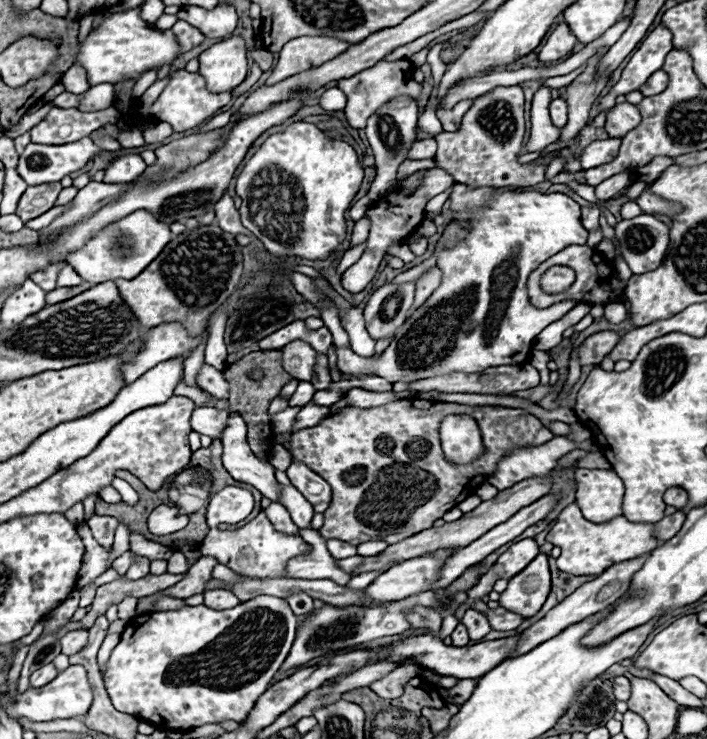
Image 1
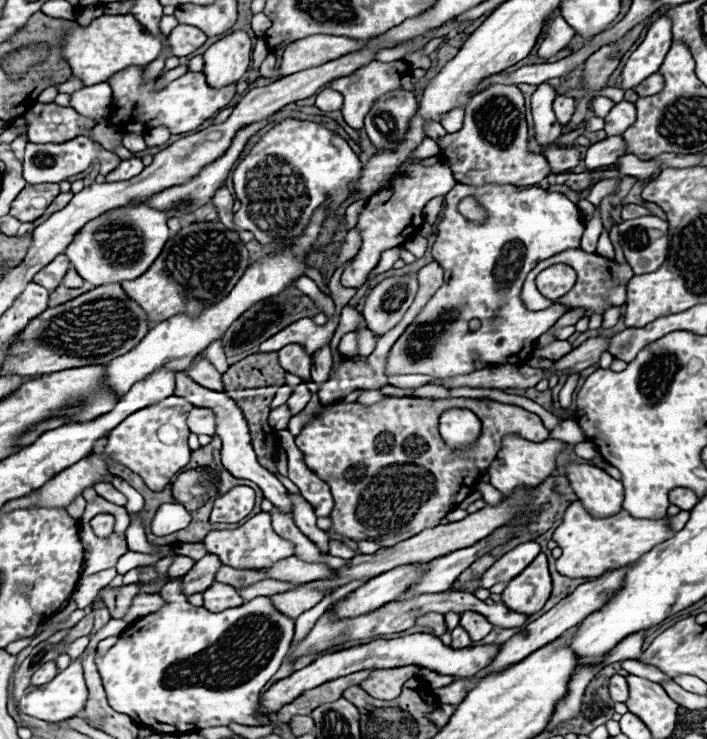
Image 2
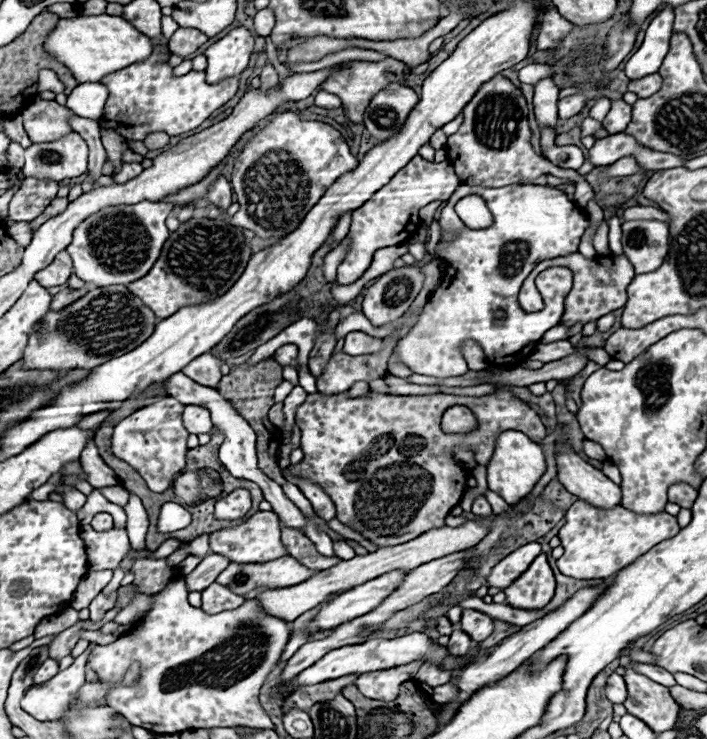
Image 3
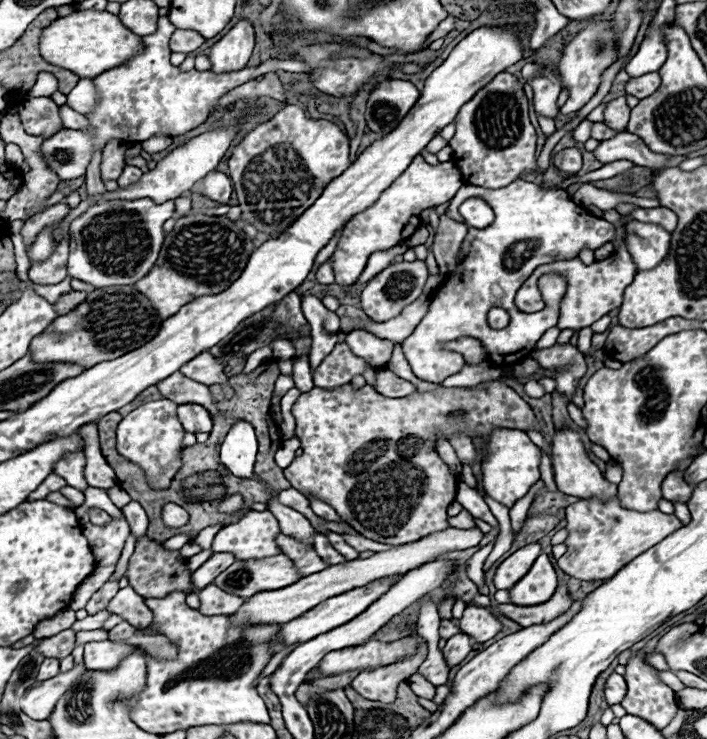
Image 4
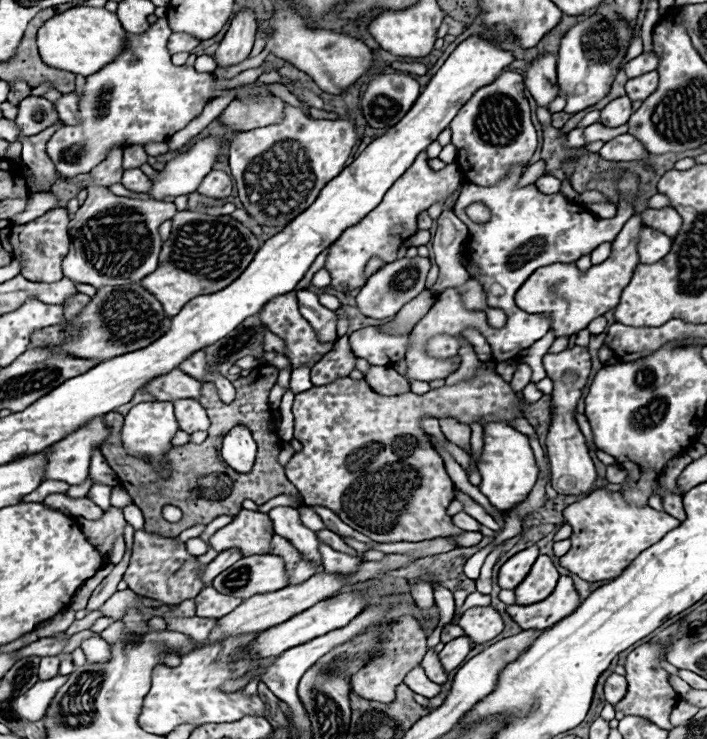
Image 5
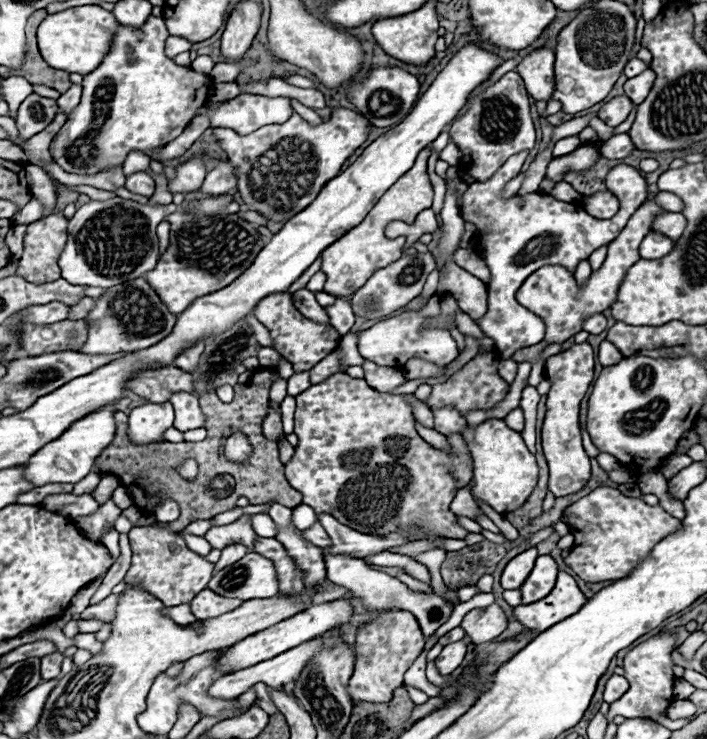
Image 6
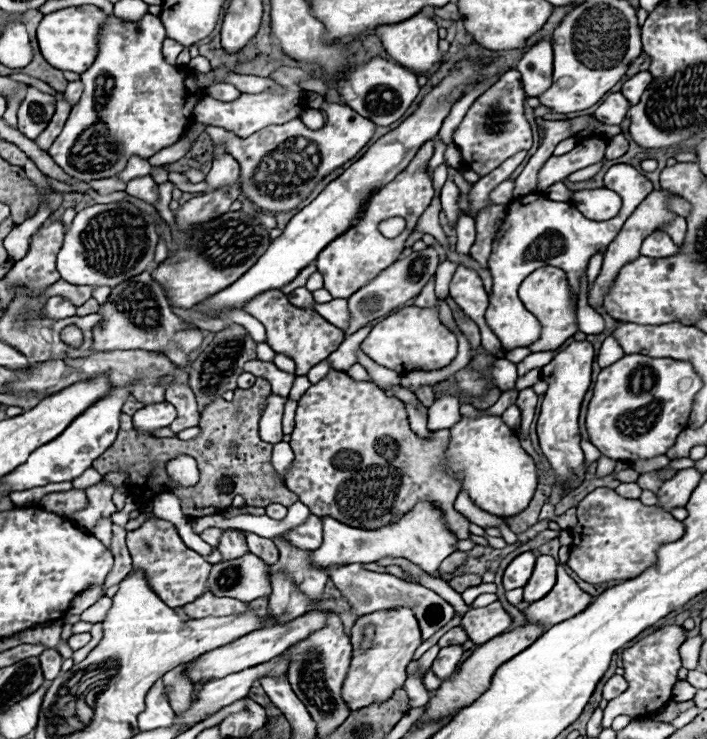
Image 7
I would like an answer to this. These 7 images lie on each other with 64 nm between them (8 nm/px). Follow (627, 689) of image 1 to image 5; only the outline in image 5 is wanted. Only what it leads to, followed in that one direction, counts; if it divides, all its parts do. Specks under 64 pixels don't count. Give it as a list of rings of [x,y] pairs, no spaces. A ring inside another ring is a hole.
[[[612,674],[608,680],[606,680],[606,686],[604,686],[604,694],[606,694],[606,702],[608,704],[618,704],[624,694],[626,694],[626,678],[620,676],[620,674]]]

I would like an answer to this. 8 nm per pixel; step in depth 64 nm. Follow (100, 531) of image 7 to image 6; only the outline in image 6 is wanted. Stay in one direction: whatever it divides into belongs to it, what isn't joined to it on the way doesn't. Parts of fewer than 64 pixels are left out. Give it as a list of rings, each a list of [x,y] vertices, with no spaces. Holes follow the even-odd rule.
[[[110,530],[110,532],[106,532],[106,536],[102,536],[102,544],[110,550],[110,554],[112,554],[114,560],[120,556],[120,550],[118,550],[120,542],[118,540],[120,540],[120,534],[116,530]]]

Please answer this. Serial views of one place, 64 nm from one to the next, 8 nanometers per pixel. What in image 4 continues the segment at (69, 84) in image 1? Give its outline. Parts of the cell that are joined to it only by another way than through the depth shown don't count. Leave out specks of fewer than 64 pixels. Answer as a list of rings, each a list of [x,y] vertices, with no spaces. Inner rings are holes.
[[[40,72],[38,82],[34,84],[30,96],[50,96],[54,92],[58,92],[58,80],[54,80],[50,72]]]

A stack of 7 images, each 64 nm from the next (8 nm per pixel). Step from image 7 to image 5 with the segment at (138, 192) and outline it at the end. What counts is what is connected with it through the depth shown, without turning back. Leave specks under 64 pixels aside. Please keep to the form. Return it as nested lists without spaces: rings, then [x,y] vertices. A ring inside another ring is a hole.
[[[130,168],[130,170],[124,170],[120,184],[132,192],[146,192],[146,188],[150,186],[150,180],[140,168]]]

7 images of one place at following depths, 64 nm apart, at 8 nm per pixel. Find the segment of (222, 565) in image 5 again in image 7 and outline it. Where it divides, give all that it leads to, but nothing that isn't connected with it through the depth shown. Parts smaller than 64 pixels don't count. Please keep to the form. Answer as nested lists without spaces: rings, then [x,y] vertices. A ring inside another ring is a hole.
[[[226,532],[226,536],[222,536],[222,544],[218,544],[218,550],[222,552],[222,562],[226,562],[226,560],[236,560],[244,556],[248,552],[248,546],[242,534]]]

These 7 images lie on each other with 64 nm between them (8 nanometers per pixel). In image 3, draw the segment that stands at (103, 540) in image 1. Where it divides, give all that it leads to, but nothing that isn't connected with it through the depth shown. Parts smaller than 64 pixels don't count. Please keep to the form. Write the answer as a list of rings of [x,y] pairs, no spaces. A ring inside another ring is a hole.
[[[106,512],[96,514],[94,520],[92,520],[92,528],[98,530],[98,532],[106,532],[106,530],[110,530],[110,528],[112,528],[112,516],[106,514]]]

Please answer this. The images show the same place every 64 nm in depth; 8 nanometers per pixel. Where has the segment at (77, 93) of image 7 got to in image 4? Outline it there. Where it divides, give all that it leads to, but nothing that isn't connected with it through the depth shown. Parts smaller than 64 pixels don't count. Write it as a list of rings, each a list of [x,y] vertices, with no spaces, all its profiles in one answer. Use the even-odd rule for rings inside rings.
[[[68,104],[62,106],[62,122],[64,122],[64,128],[70,128],[70,130],[90,130],[90,122],[86,116],[74,112]]]

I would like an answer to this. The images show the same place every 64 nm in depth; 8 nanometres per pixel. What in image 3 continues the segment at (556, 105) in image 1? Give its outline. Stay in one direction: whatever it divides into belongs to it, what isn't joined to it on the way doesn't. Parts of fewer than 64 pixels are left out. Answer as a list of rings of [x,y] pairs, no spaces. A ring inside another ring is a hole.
[[[574,94],[574,96],[568,96],[568,98],[562,98],[558,100],[558,116],[562,120],[568,120],[572,118],[574,114],[578,114],[586,104],[586,98],[580,96],[580,94]]]

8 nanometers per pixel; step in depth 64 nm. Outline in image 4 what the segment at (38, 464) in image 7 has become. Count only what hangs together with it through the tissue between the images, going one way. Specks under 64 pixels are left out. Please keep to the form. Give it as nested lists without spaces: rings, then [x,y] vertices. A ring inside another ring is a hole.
[[[74,452],[74,456],[64,456],[58,462],[58,468],[54,468],[54,474],[62,476],[70,486],[78,490],[86,490],[88,484],[84,480],[84,452]]]

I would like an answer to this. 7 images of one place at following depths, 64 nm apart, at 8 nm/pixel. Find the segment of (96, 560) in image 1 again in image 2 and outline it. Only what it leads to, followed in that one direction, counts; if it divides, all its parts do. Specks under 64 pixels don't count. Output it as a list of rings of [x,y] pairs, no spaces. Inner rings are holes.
[[[90,524],[80,526],[80,540],[84,544],[82,578],[116,566],[116,560],[128,552],[128,546],[120,536],[112,534],[110,540],[102,540],[102,538],[94,536]]]

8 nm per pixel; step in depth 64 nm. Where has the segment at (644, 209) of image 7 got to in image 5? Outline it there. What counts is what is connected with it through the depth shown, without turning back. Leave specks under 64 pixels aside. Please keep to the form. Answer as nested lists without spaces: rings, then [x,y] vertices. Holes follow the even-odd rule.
[[[638,214],[632,216],[618,234],[618,238],[612,242],[612,254],[608,256],[608,260],[590,266],[590,270],[586,272],[580,272],[576,262],[572,264],[556,262],[538,268],[516,292],[516,306],[530,314],[550,314],[552,330],[556,332],[556,336],[572,336],[588,328],[588,324],[594,318],[604,316],[608,310],[620,304],[620,294],[626,288],[626,284],[630,284],[632,272],[638,264],[636,240],[638,240],[638,228],[642,226],[644,226],[642,218]]]

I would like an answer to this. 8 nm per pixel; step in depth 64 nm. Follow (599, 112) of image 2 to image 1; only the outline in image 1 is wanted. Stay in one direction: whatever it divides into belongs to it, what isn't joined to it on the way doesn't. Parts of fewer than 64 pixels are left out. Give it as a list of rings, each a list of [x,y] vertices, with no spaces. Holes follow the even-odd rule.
[[[658,26],[654,28],[642,42],[642,46],[632,54],[630,62],[626,64],[622,78],[618,84],[612,86],[608,96],[602,98],[598,104],[598,110],[608,110],[616,104],[616,96],[620,94],[630,94],[634,90],[640,90],[640,86],[656,72],[662,68],[666,54],[672,50],[672,34],[668,28]]]

